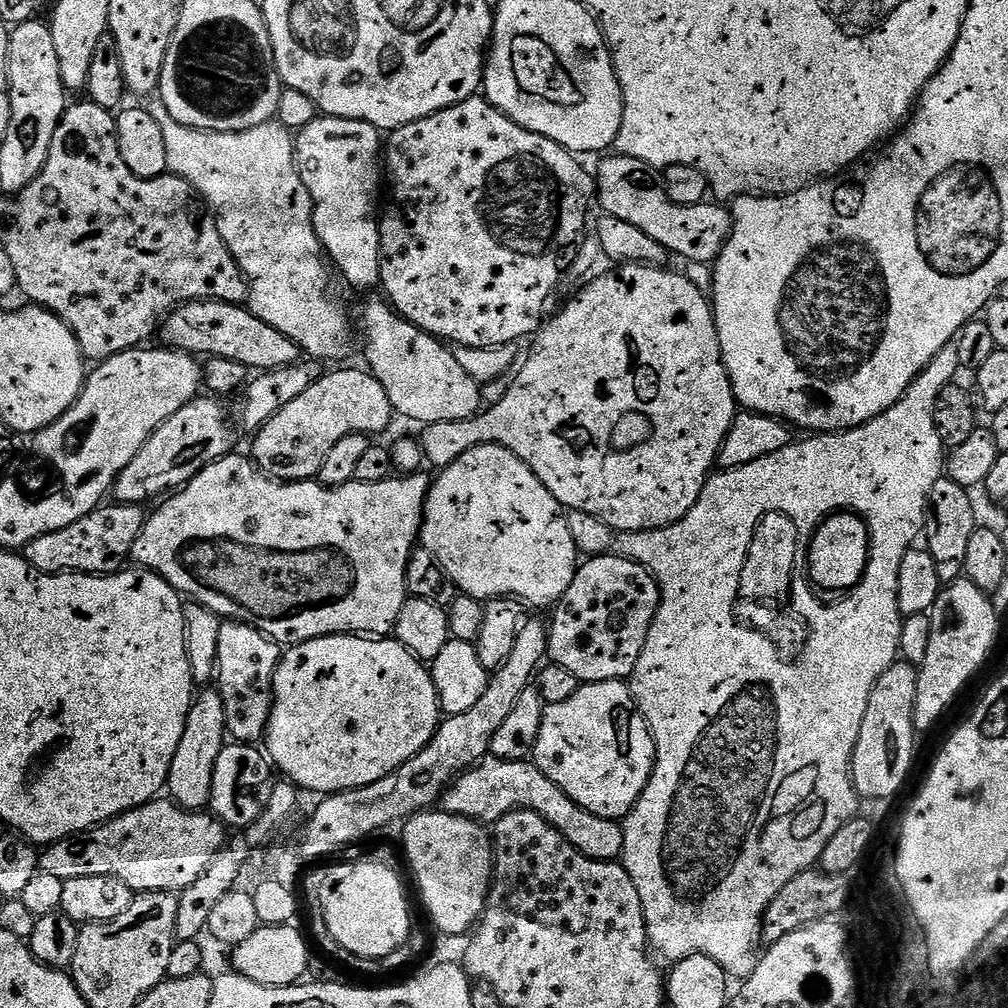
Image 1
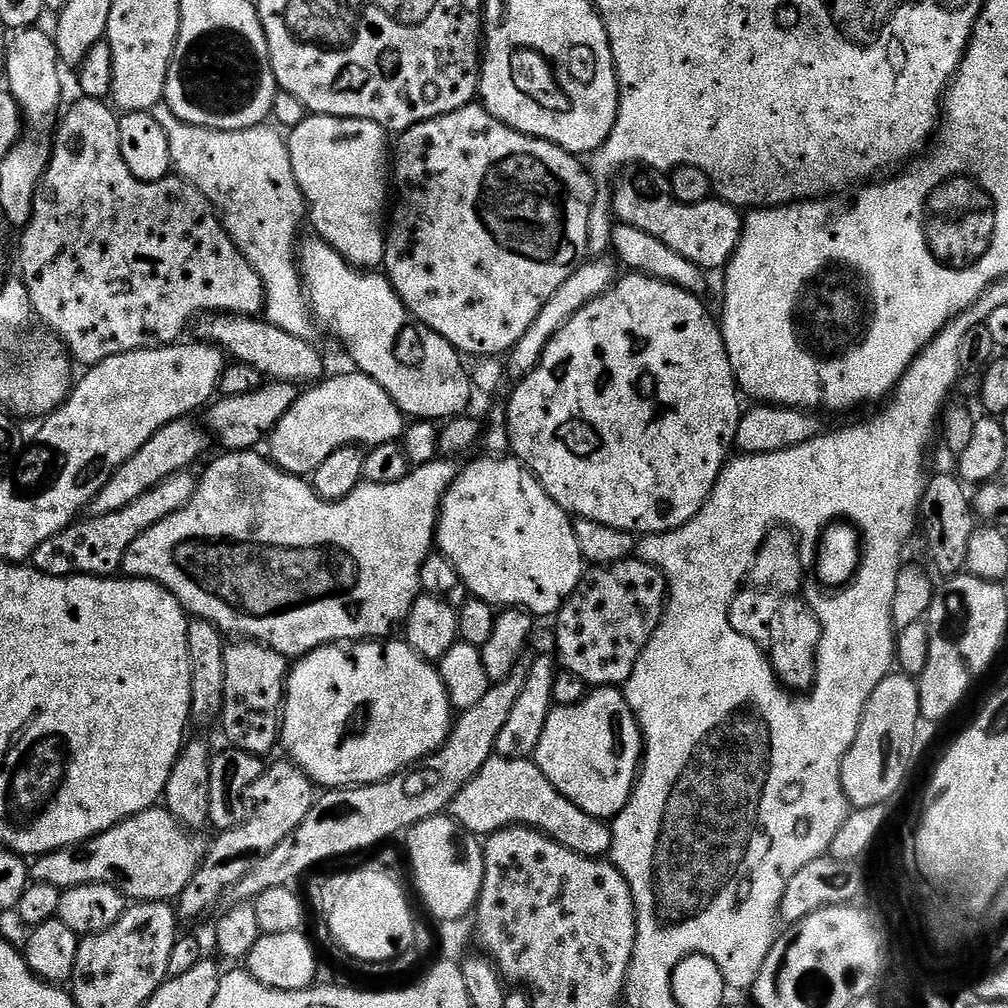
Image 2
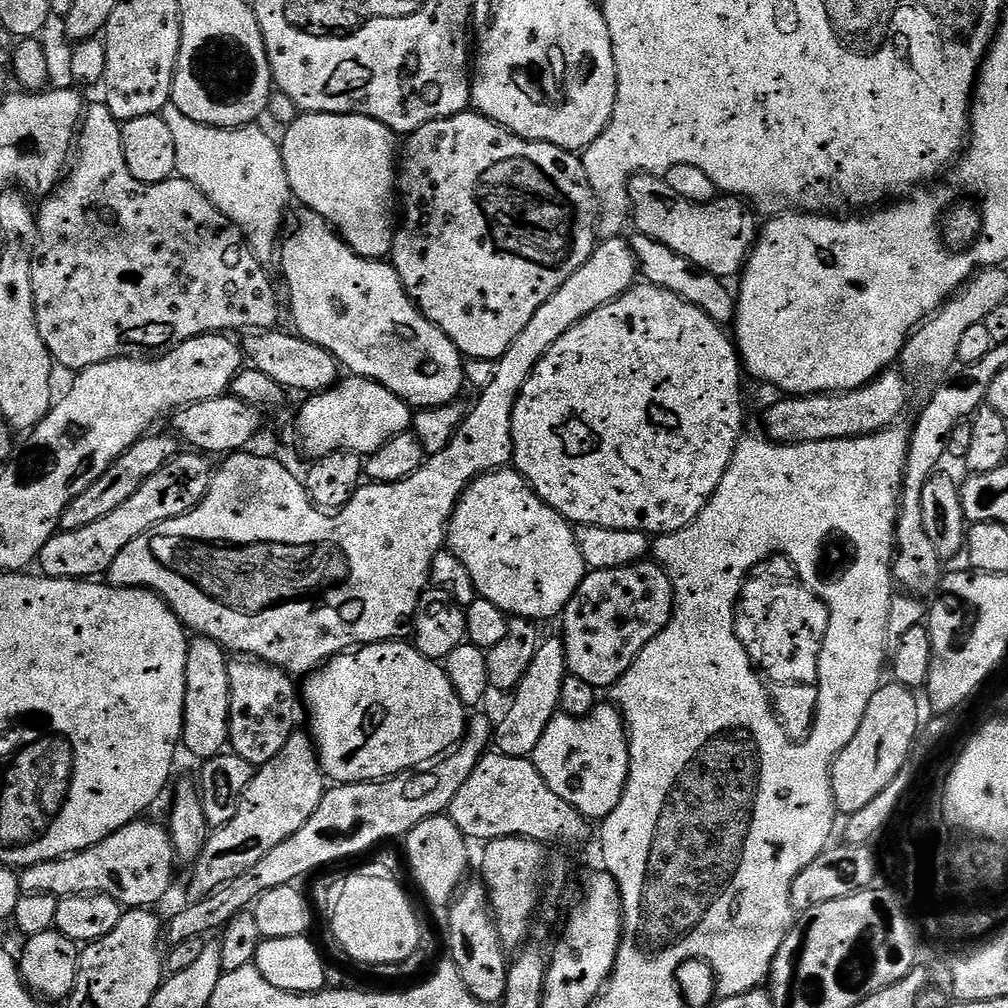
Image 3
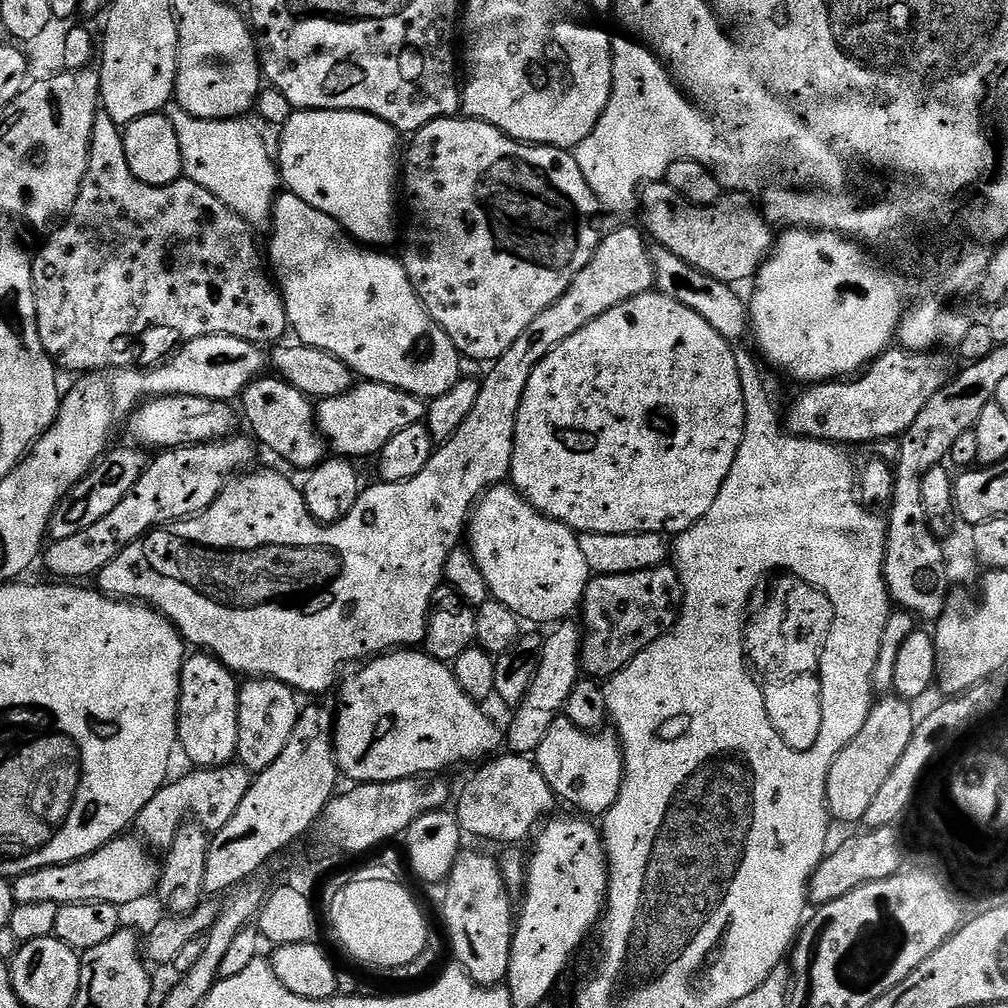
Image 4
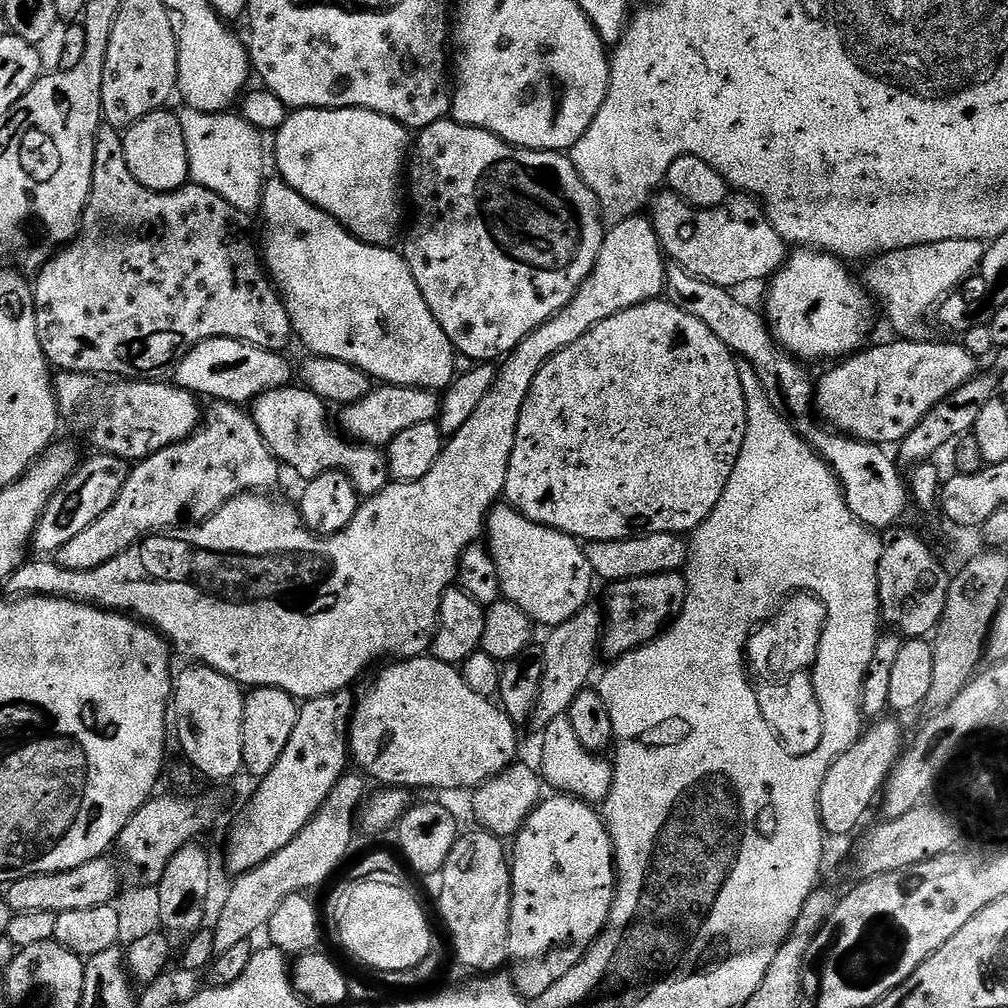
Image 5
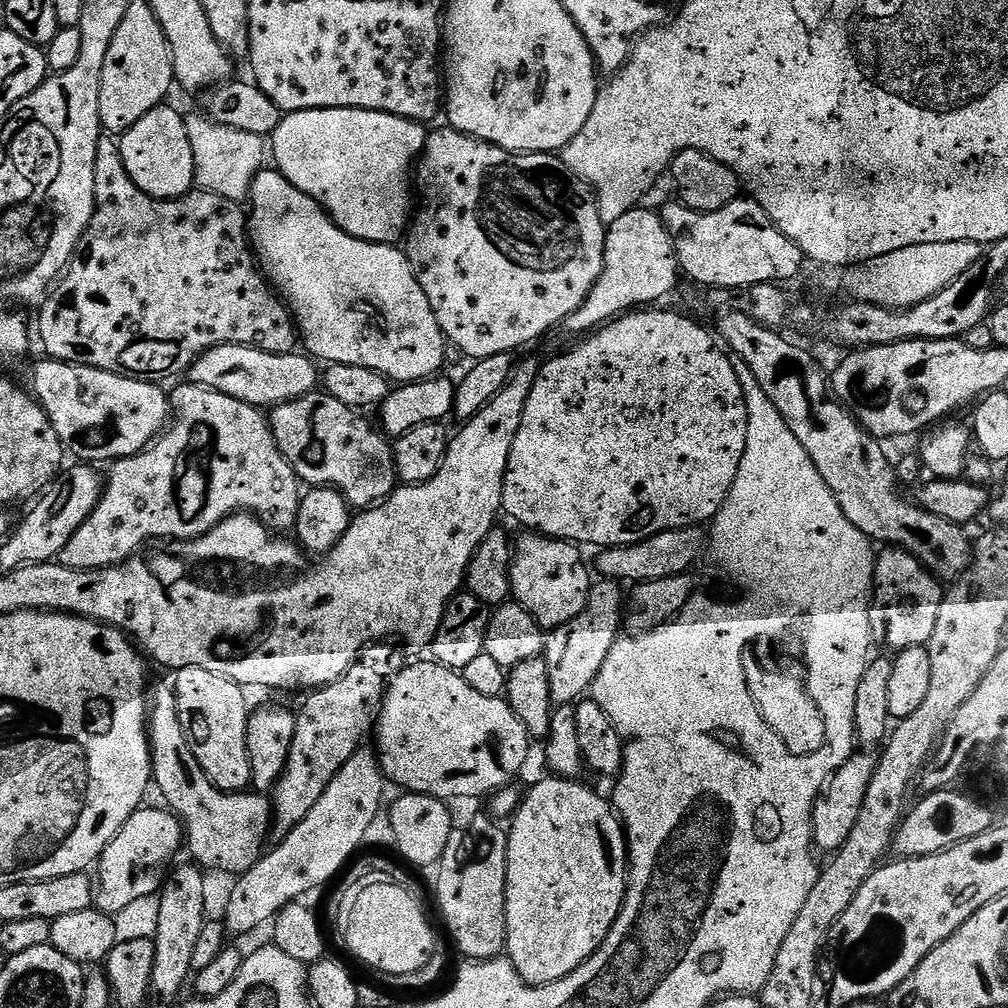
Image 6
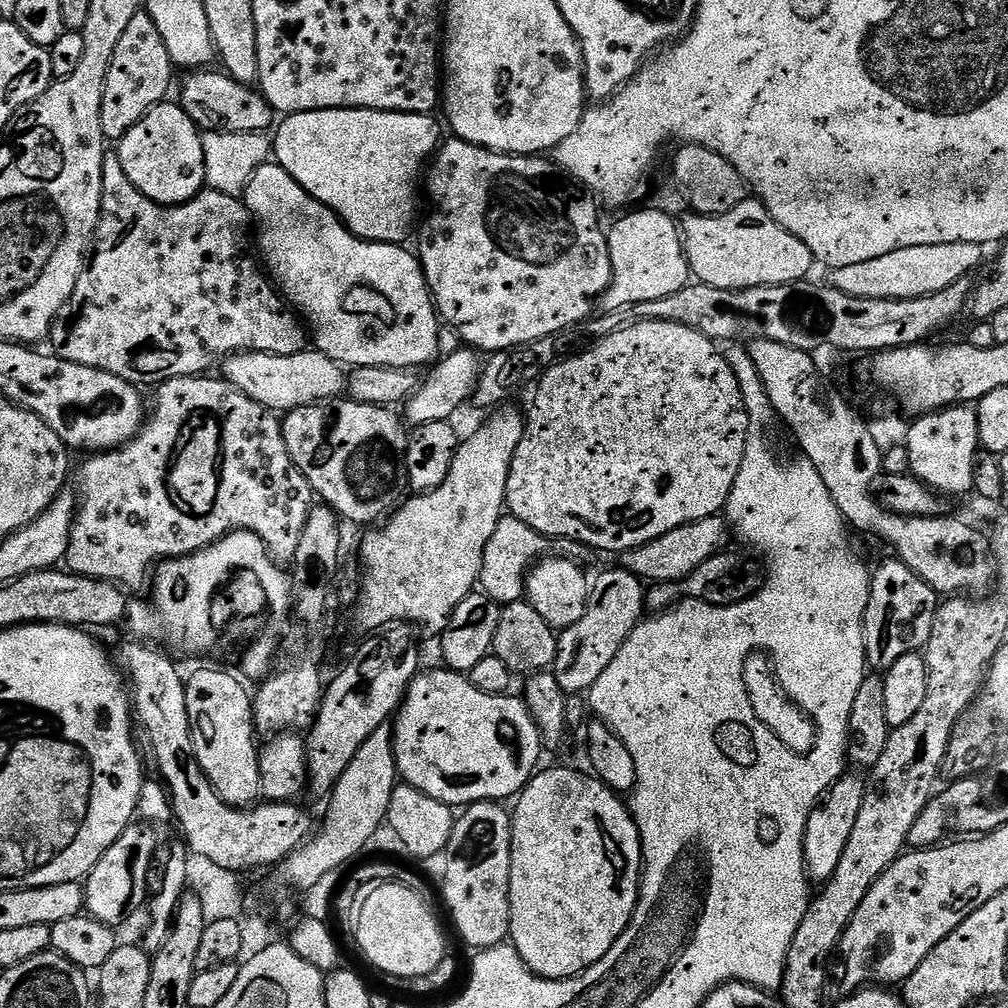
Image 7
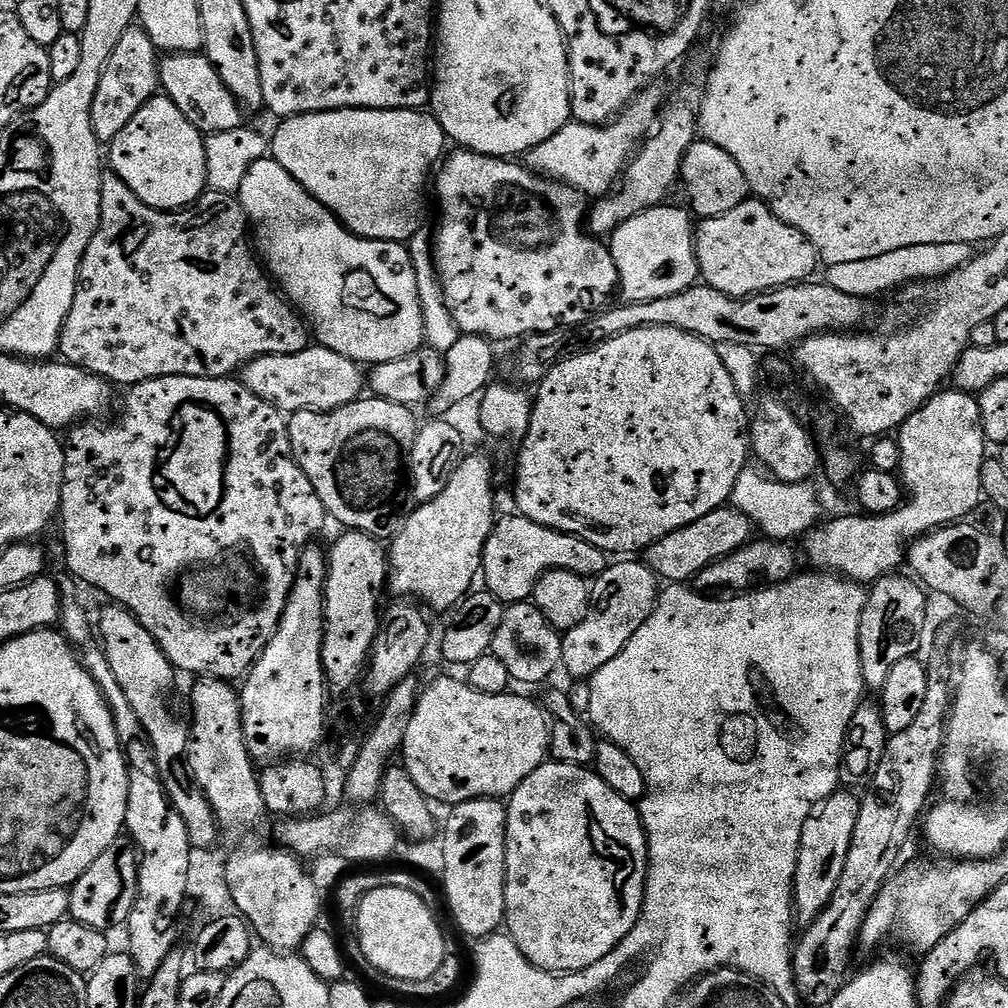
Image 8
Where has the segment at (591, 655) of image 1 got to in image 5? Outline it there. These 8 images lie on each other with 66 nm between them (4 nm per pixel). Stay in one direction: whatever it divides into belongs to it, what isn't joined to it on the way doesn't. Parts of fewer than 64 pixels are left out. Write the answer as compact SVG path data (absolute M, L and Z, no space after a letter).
M680 572L630 578L612 584L609 589L604 608L602 607L602 635L598 648L612 662L625 656L627 652L635 652L642 645L652 643L661 635L665 625L680 615L684 600L688 597L688 584Z

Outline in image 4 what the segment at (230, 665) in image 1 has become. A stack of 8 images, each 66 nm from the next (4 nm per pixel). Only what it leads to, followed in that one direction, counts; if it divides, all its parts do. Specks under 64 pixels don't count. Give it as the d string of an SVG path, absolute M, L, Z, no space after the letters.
M248 678L239 685L236 760L250 774L266 770L286 750L302 707L296 689L277 680Z

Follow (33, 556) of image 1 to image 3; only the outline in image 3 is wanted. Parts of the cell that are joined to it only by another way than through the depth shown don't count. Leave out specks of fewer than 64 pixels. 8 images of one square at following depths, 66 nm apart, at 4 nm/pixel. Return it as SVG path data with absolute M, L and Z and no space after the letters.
M178 454L158 474L154 474L118 510L110 510L106 518L98 518L98 522L90 522L90 526L82 526L82 530L57 531L55 536L42 546L38 557L38 568L43 575L50 578L66 578L67 580L87 580L100 578L107 573L109 566L138 538L143 532L149 532L155 524L166 522L170 518L178 518L191 508L202 502L208 488L212 485L213 465L208 465L209 457L204 454Z

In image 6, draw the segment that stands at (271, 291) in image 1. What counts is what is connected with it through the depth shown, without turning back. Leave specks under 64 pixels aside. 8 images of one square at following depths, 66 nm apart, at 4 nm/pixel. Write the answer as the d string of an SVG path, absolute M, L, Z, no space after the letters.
M203 114L187 117L186 134L190 134L190 150L194 150L195 187L218 194L222 198L237 202L247 201L251 197L256 175L265 167L265 137L246 134L246 130L234 130L225 124L215 124Z

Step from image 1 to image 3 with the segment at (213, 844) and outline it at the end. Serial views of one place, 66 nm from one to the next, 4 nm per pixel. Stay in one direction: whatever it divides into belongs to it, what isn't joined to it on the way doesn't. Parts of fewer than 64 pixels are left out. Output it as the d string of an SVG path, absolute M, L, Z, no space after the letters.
M141 818L122 826L122 830L102 838L102 842L98 842L86 850L50 862L38 862L34 866L23 869L19 873L20 890L21 893L50 894L57 898L77 896L78 894L106 894L117 900L125 909L148 910L156 906L152 904L158 903L171 890L172 879L176 876L176 868L178 869L176 851L167 827L163 823L151 824L148 818Z

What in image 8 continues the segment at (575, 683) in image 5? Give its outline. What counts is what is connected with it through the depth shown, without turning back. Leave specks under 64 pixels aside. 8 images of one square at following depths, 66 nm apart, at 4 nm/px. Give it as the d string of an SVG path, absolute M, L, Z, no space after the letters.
M639 559L621 560L624 560L621 564L609 563L606 571L595 577L590 588L592 602L586 618L582 618L578 626L563 633L560 662L563 671L566 670L573 676L573 681L587 681L599 668L606 666L610 658L618 658L626 642L630 642L630 638L638 634L638 626L647 622L656 608L658 577Z

